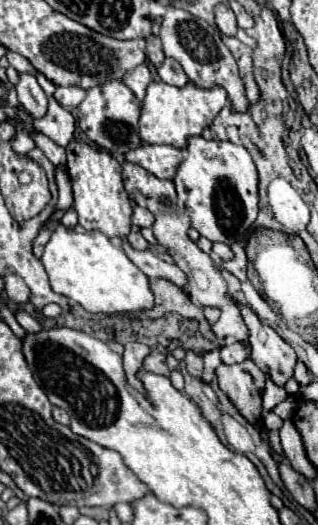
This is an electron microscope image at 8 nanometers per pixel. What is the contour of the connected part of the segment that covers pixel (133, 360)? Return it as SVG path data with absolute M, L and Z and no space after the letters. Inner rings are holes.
M127 343L125 345L125 353L123 353L123 367L127 373L127 381L131 387L135 387L137 391L145 393L145 387L141 383L141 379L137 377L139 371L143 371L143 359L149 355L149 347L143 343Z

